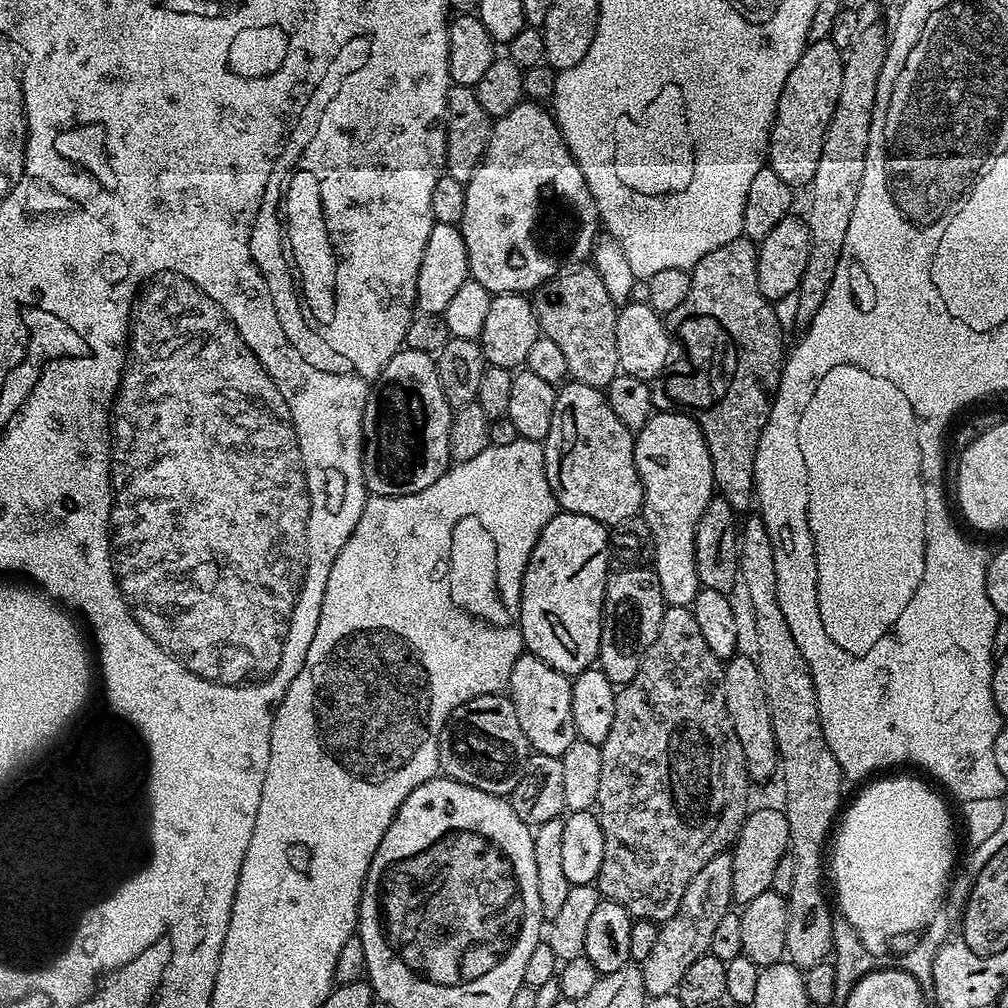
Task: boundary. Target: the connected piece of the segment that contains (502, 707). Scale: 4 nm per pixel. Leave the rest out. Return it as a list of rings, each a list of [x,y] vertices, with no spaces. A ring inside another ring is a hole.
[[[495,692],[474,698],[462,706],[458,706],[450,714],[440,732],[438,742],[438,758],[440,772],[449,780],[457,780],[466,786],[474,786],[474,790],[482,790],[486,794],[494,794],[505,798],[511,797],[514,786],[524,773],[524,764],[530,755],[528,739],[522,734],[522,725],[518,722],[518,714],[514,714],[514,706],[507,695]]]

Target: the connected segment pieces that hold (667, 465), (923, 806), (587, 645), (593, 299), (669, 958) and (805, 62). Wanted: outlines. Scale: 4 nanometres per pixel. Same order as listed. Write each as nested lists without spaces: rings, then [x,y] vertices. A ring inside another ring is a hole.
[[[683,410],[671,411],[657,411],[646,422],[646,426],[642,426],[635,433],[634,462],[644,487],[642,515],[644,521],[650,526],[652,535],[651,563],[654,565],[665,605],[688,606],[701,590],[694,562],[694,534],[698,530],[698,518],[702,518],[702,510],[706,510],[714,495],[712,459],[695,418]]]
[[[884,778],[876,783],[874,780],[868,783],[848,810],[845,809],[840,822],[842,828],[837,829],[838,836],[836,838],[835,835],[832,844],[834,852],[830,854],[830,872],[834,874],[836,888],[836,900],[834,896],[832,904],[835,990],[840,992],[840,1000],[847,1000],[852,990],[840,984],[840,980],[848,980],[848,976],[844,976],[844,960],[852,964],[852,956],[843,956],[848,944],[862,948],[862,934],[864,938],[874,932],[890,934],[892,928],[892,950],[887,965],[902,969],[904,956],[912,956],[912,951],[919,947],[919,934],[928,928],[934,916],[943,909],[952,873],[955,871],[956,832],[954,820],[945,802],[928,785],[916,778]]]
[[[557,511],[556,515],[550,518],[550,522],[546,522],[524,571],[524,581],[520,587],[520,633],[525,649],[531,655],[542,658],[546,666],[569,678],[574,678],[580,672],[593,667],[600,655],[604,588],[610,575],[609,535],[609,529],[605,525],[594,518],[586,518],[586,514]]]
[[[576,266],[549,280],[534,293],[536,320],[543,335],[562,349],[568,375],[577,384],[607,389],[620,372],[618,338],[616,337],[617,305],[608,293],[609,285],[598,278],[591,266]]]
[[[731,851],[720,852],[698,874],[694,882],[686,886],[686,894],[682,894],[682,902],[674,914],[674,918],[660,925],[658,943],[650,950],[650,958],[642,961],[640,973],[644,983],[644,991],[648,996],[667,996],[675,993],[682,982],[682,974],[700,956],[709,955],[710,938],[718,926],[718,921],[726,918],[733,907],[732,886],[734,884],[734,866]]]
[[[832,39],[811,41],[804,49],[802,58],[798,58],[794,70],[790,70],[786,86],[782,86],[772,133],[768,139],[766,164],[794,190],[800,190],[803,184],[804,187],[811,185],[814,170],[818,170],[822,142],[830,126],[834,106],[838,106],[838,94],[842,94],[844,58],[845,53],[834,46]]]

